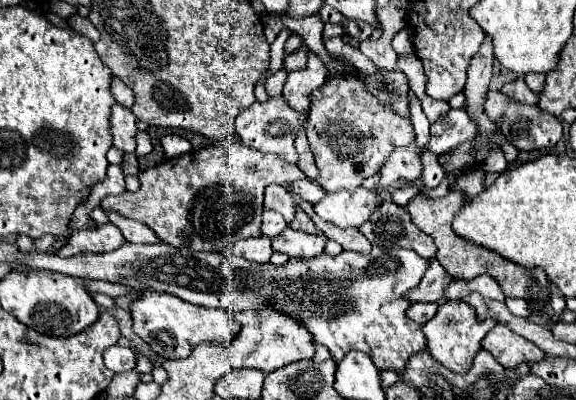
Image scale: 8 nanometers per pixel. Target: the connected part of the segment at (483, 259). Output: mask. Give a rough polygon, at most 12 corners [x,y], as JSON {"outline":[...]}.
{"outline":[[463,195],[409,201],[411,221],[437,245],[453,279],[487,273],[507,297],[549,309],[543,269],[519,265],[451,229]]}

